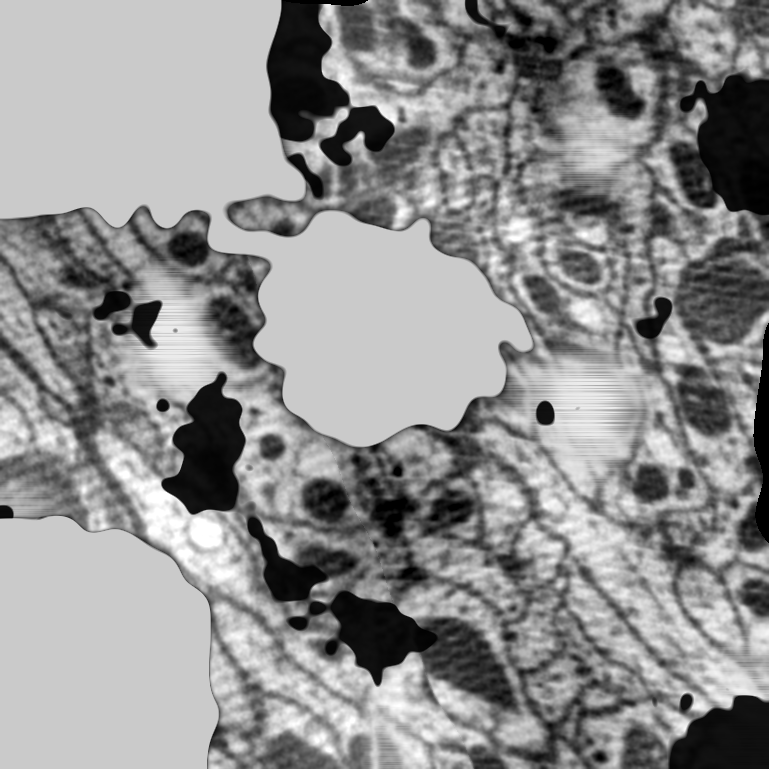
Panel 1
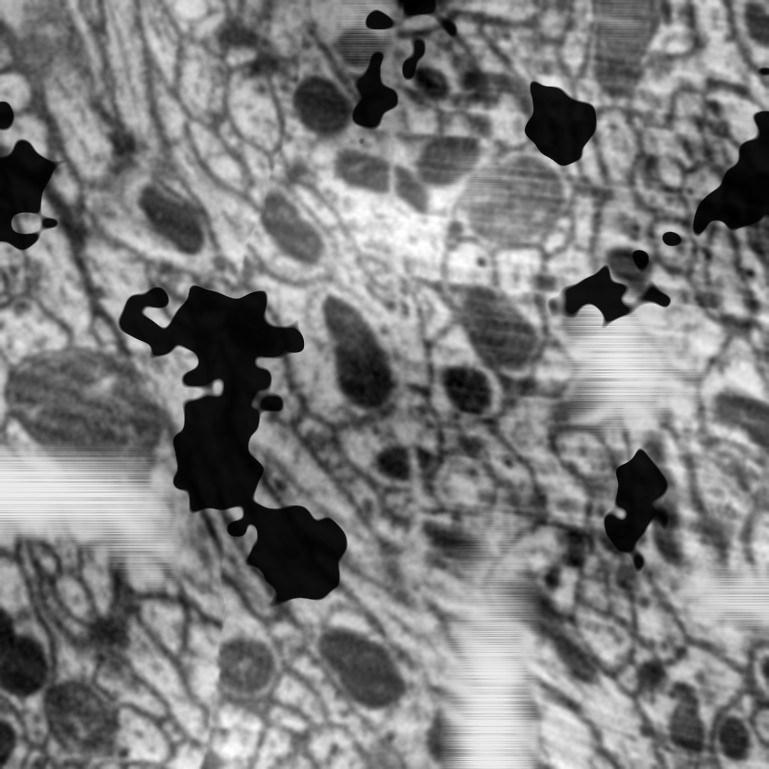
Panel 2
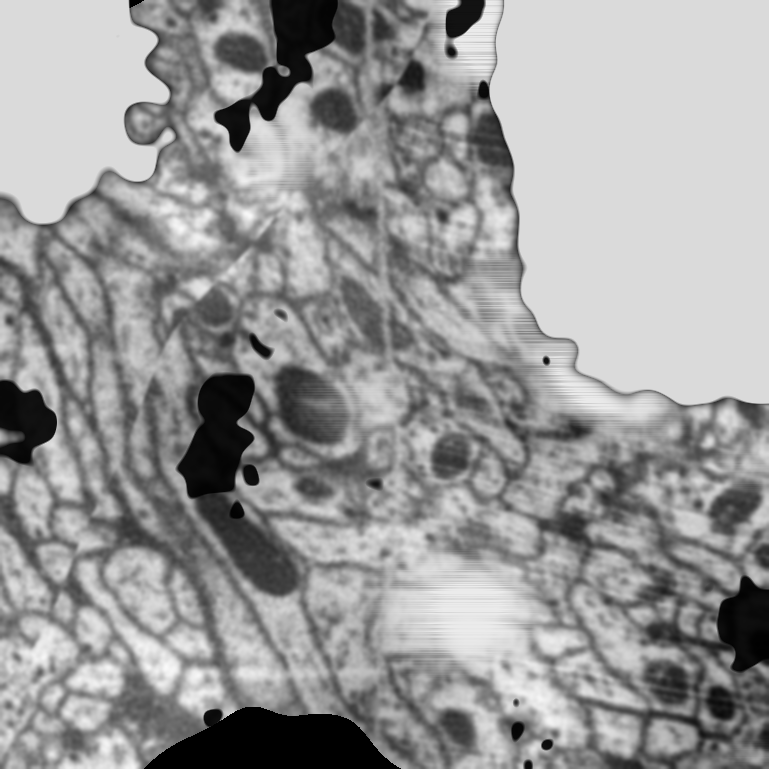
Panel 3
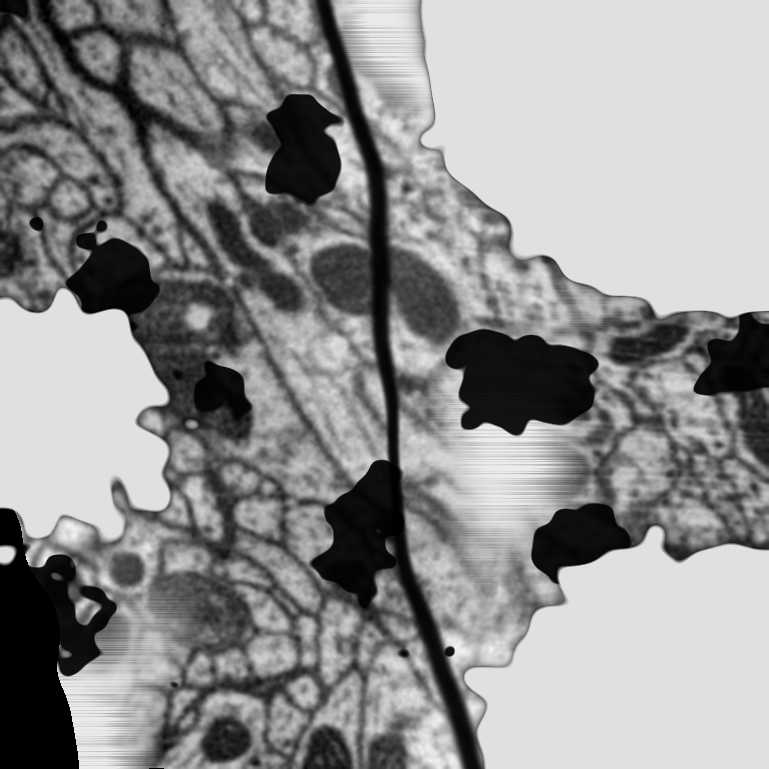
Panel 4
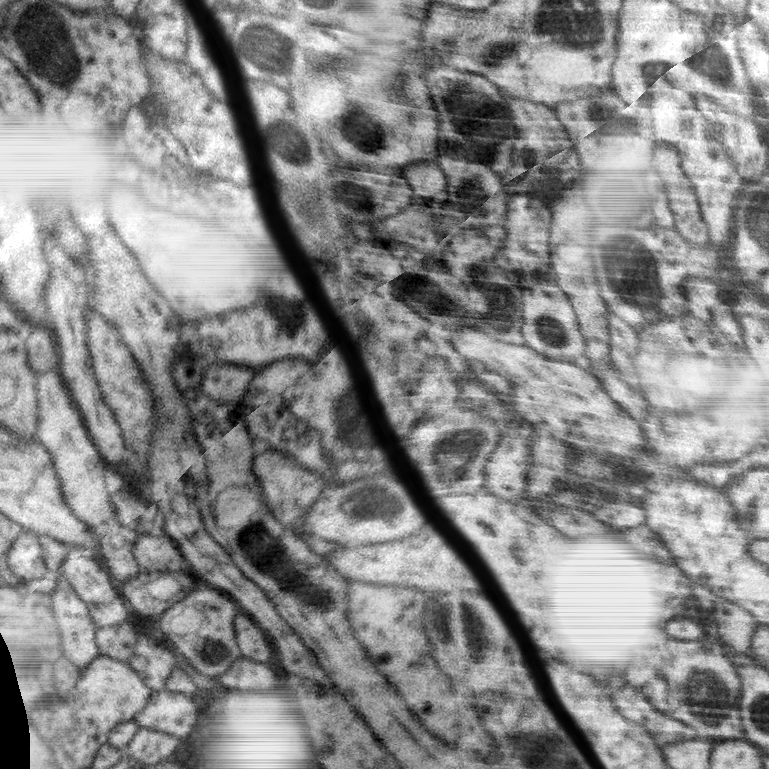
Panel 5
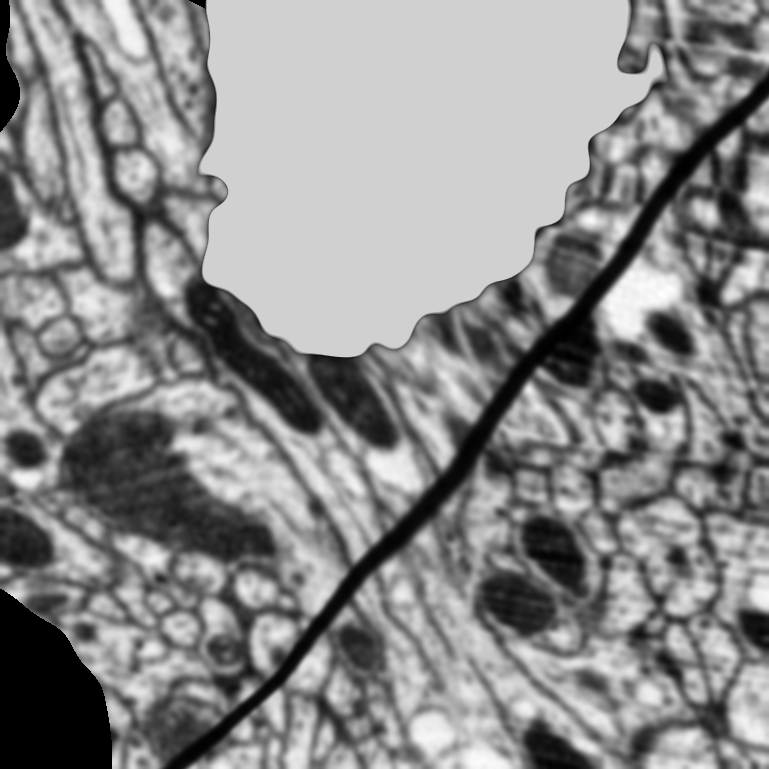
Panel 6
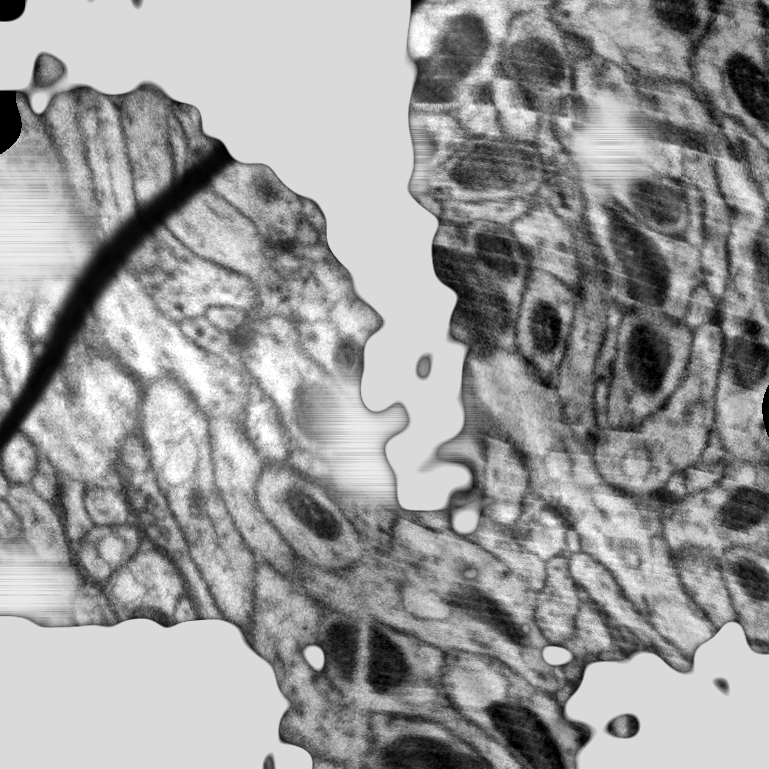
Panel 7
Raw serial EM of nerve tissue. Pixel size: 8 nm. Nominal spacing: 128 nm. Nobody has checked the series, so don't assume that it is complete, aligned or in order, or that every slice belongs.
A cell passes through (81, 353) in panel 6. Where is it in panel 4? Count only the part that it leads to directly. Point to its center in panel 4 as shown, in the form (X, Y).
(57, 232)

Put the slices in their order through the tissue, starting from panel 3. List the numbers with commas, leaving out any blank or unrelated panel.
3, 5, 7, 1, 2, 4, 6

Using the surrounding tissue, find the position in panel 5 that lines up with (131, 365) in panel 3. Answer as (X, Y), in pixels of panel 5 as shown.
(160, 434)

